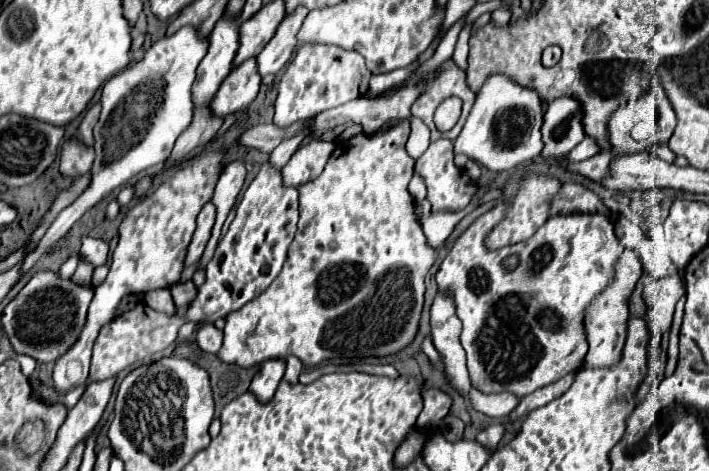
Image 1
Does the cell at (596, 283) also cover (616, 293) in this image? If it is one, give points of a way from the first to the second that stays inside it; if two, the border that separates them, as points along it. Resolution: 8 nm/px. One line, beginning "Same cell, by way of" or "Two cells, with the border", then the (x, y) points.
Two cells, with the border (585, 322), (585, 314), (588, 307), (598, 298), (600, 293), (603, 293), (609, 287), (609, 284), (613, 283), (615, 266), (623, 253)

